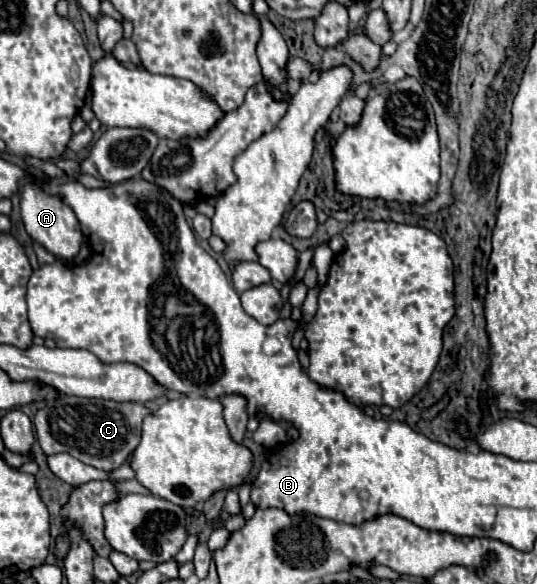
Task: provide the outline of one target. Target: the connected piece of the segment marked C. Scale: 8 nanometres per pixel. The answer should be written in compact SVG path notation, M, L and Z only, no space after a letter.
M63 396L51 404L43 404L35 414L35 432L45 454L67 452L87 466L101 470L115 470L123 466L127 456L137 448L141 438L141 420L149 414L137 402L113 402L97 398Z

